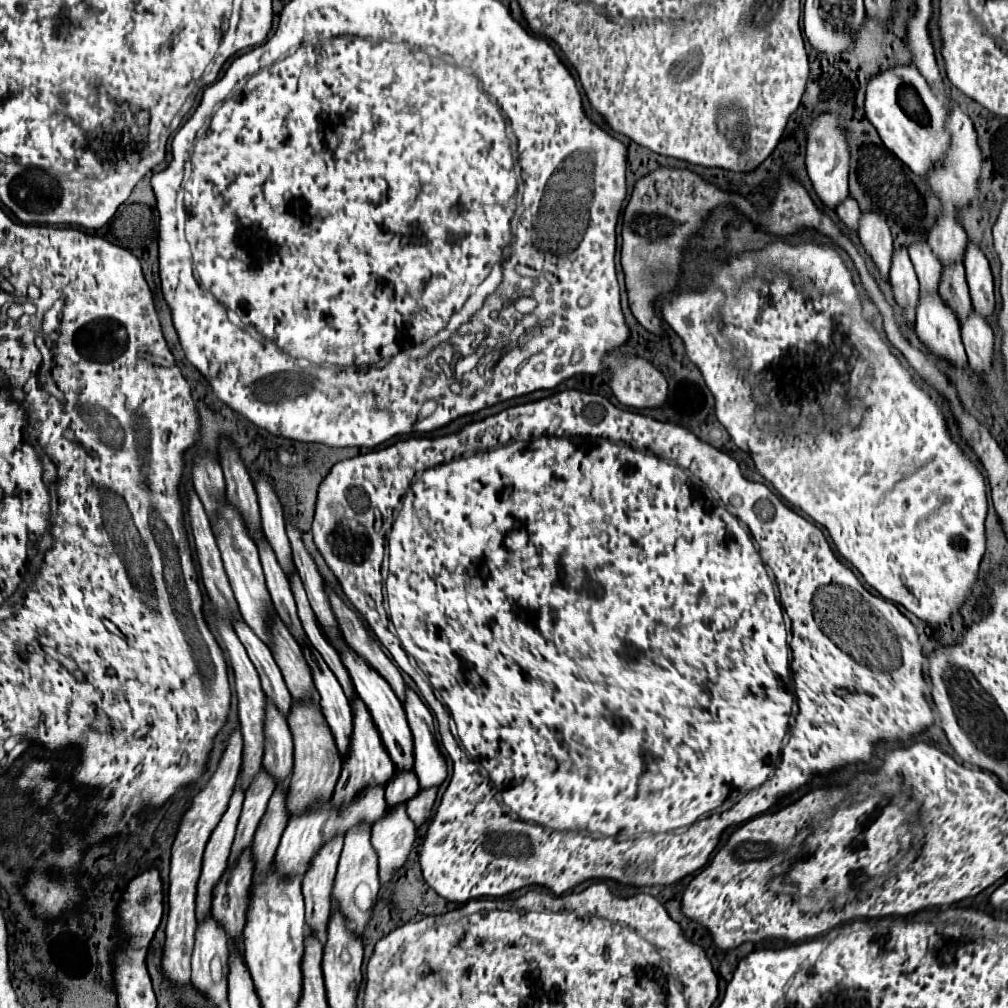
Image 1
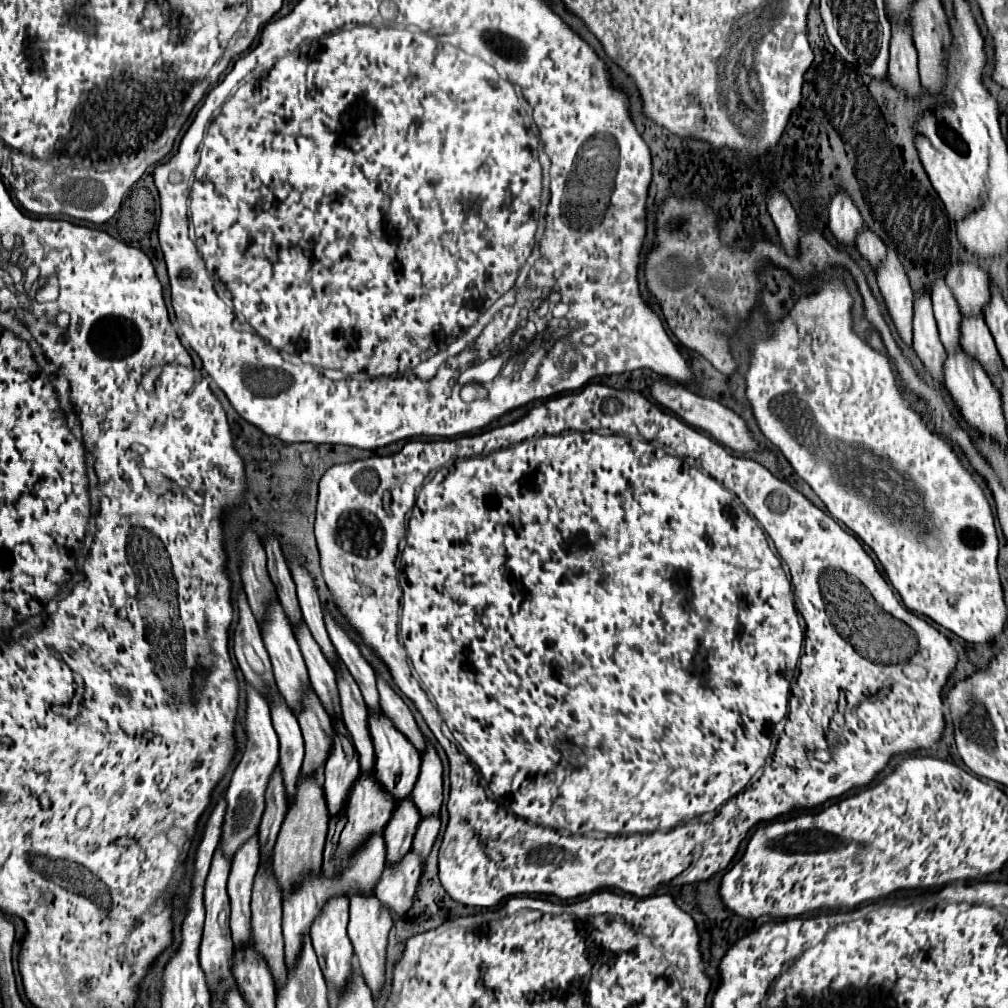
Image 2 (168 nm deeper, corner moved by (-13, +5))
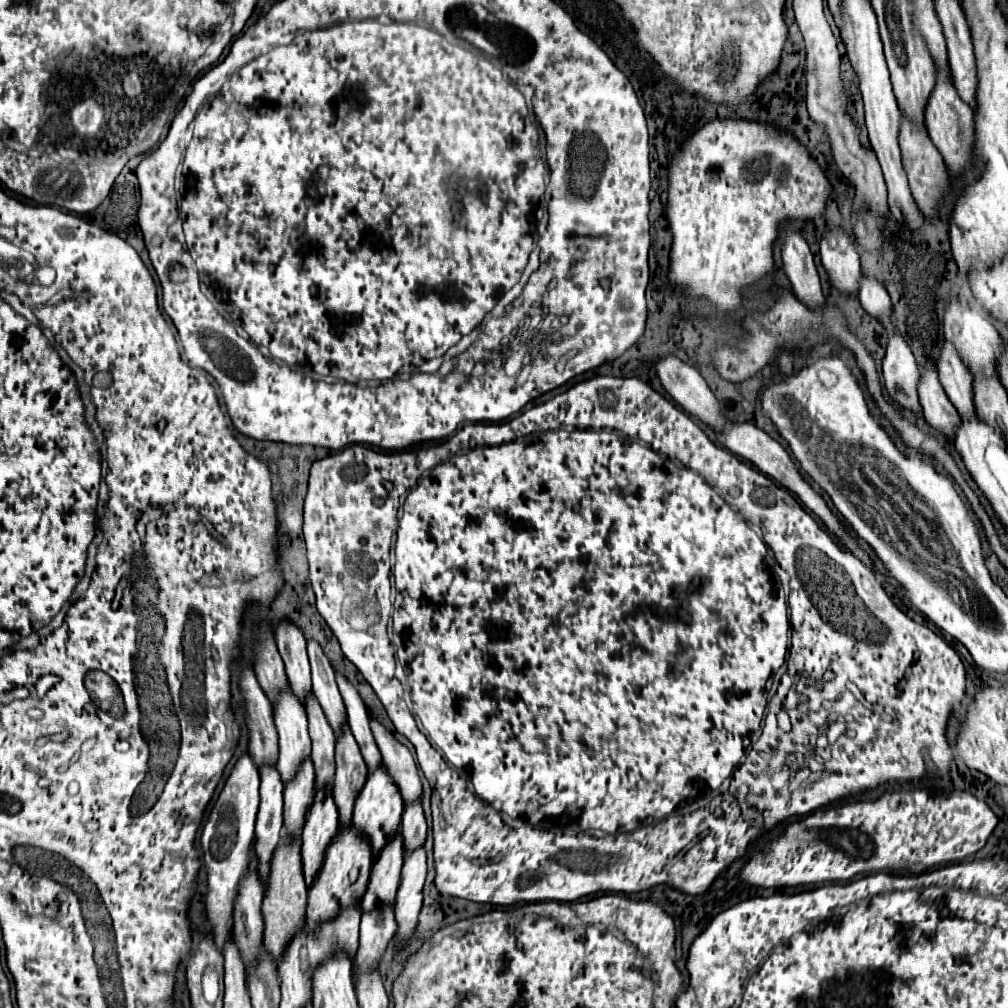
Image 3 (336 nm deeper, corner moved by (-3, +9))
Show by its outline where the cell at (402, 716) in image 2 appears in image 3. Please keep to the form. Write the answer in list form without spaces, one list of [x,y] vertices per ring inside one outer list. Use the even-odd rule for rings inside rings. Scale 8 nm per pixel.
[[[371,722],[371,730],[377,742],[377,748],[383,756],[383,768],[389,776],[397,782],[397,788],[401,790],[403,802],[417,802],[421,798],[421,780],[419,780],[419,768],[415,764],[415,758],[411,752],[395,740],[393,732],[389,732],[381,722]]]

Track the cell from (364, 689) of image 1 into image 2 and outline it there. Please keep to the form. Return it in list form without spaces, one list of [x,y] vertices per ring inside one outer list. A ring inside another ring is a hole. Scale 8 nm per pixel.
[[[381,710],[375,714],[369,714],[369,732],[371,732],[373,744],[375,744],[375,756],[377,756],[375,774],[381,782],[381,786],[385,790],[389,790],[395,796],[395,800],[407,798],[419,776],[419,766],[421,766],[419,752],[415,750],[413,742],[407,740],[407,736],[401,730],[395,730],[395,726],[391,726],[391,722],[387,722],[387,718],[383,718]]]

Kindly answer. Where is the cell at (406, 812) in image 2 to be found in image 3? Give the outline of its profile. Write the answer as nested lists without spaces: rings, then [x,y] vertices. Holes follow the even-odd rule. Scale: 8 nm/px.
[[[397,834],[381,852],[381,856],[375,860],[371,868],[371,878],[367,892],[361,900],[361,912],[373,910],[377,902],[389,902],[395,904],[397,886],[401,880],[401,866],[403,866],[403,842]]]

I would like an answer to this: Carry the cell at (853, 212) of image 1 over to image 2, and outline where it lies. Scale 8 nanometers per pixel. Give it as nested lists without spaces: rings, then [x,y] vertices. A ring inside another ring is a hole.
[[[863,226],[863,230],[857,234],[857,248],[873,268],[877,268],[877,264],[885,258],[885,244],[873,230],[869,230],[869,226]]]

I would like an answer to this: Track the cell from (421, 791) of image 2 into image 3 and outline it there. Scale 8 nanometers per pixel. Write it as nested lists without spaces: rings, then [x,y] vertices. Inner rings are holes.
[[[421,802],[405,806],[403,820],[401,820],[401,836],[405,838],[405,854],[409,854],[409,850],[415,850],[417,846],[425,844],[427,822],[423,816]]]

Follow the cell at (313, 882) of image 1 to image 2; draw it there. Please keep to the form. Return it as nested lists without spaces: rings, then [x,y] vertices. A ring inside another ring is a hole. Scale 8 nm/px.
[[[337,894],[327,900],[327,904],[321,908],[321,912],[317,914],[317,918],[313,920],[313,926],[311,926],[311,940],[313,940],[313,948],[317,952],[317,958],[319,958],[319,966],[323,970],[325,980],[331,982],[335,992],[343,990],[343,986],[347,984],[347,978],[353,972],[353,964],[351,964],[353,946],[347,936],[347,920],[349,920],[349,900],[347,900],[347,896]]]

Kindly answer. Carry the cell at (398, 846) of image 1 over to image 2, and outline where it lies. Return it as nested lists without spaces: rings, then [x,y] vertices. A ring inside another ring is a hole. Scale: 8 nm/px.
[[[409,850],[395,866],[385,862],[383,874],[375,886],[375,894],[385,902],[393,914],[393,918],[403,916],[413,902],[413,894],[417,888],[417,880],[421,876],[421,858],[415,850]]]

